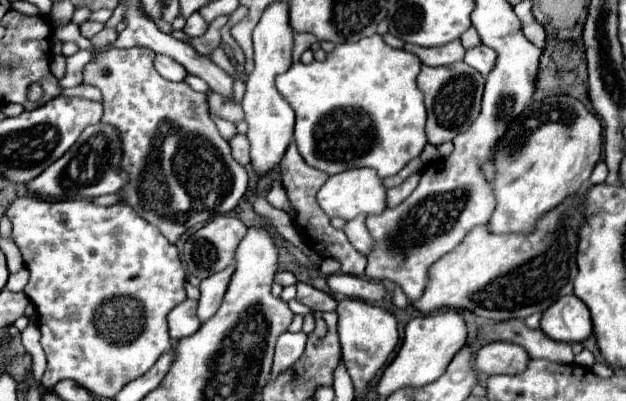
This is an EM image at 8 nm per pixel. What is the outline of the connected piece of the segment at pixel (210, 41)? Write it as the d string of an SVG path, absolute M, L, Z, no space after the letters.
M218 17L216 21L210 23L210 29L202 37L190 39L190 45L200 53L200 55L210 55L218 45L220 45L220 27L226 23L226 17Z

